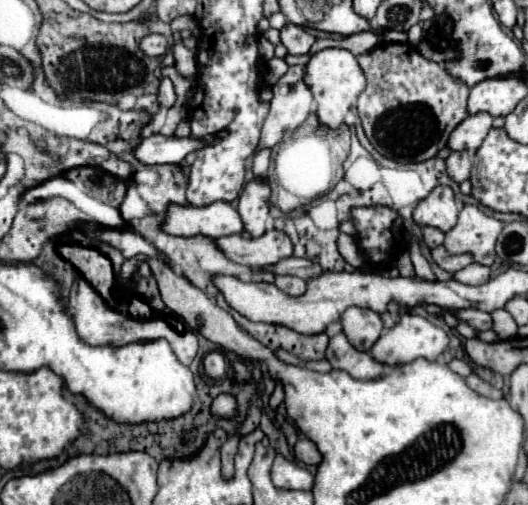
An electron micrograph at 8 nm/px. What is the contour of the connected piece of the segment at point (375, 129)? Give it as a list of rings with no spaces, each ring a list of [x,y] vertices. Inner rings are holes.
[[[380,43],[370,53],[358,57],[358,65],[366,75],[366,87],[358,97],[358,115],[362,119],[362,127],[374,149],[398,163],[420,163],[436,157],[436,153],[446,147],[450,133],[460,125],[466,117],[466,101],[470,89],[450,77],[444,71],[442,63],[432,63],[424,59],[414,45],[410,43]]]

